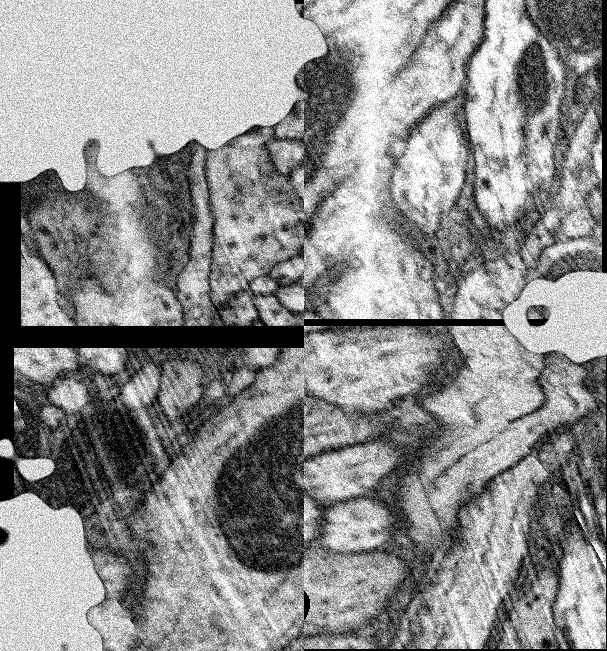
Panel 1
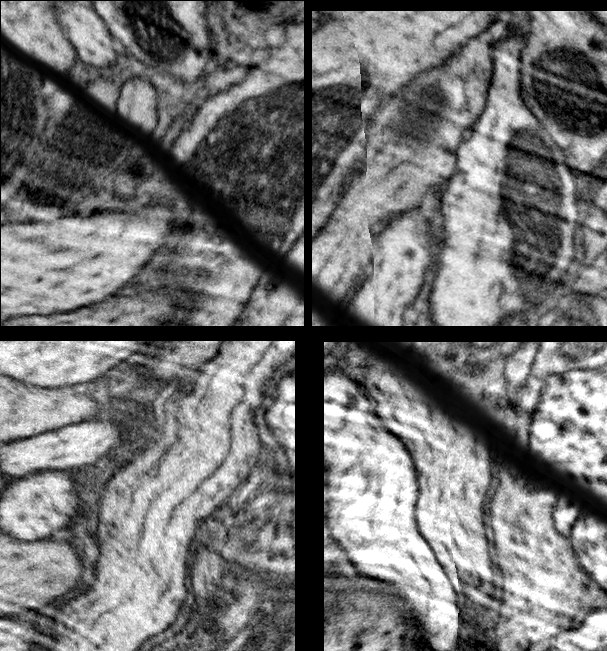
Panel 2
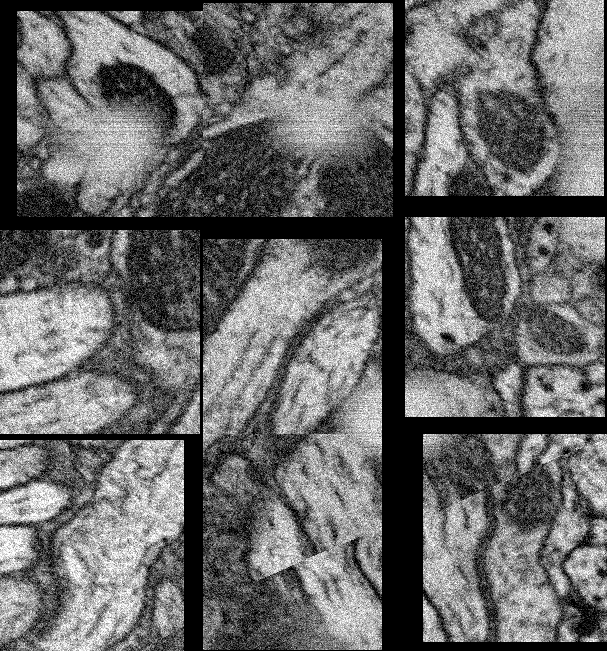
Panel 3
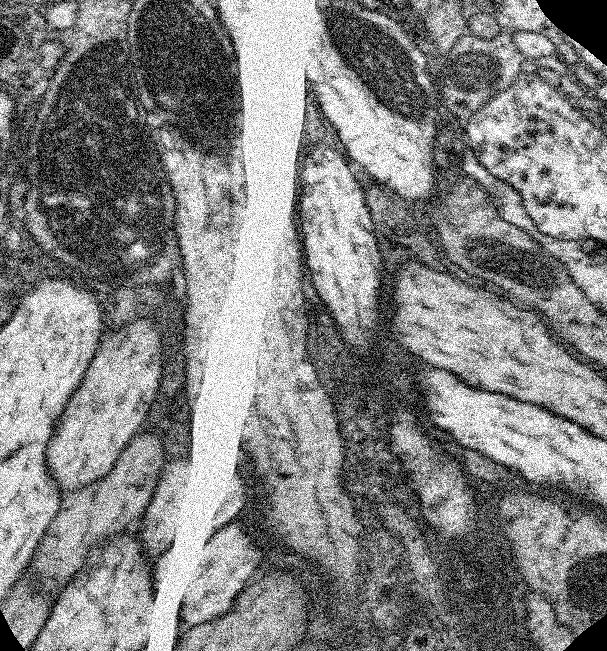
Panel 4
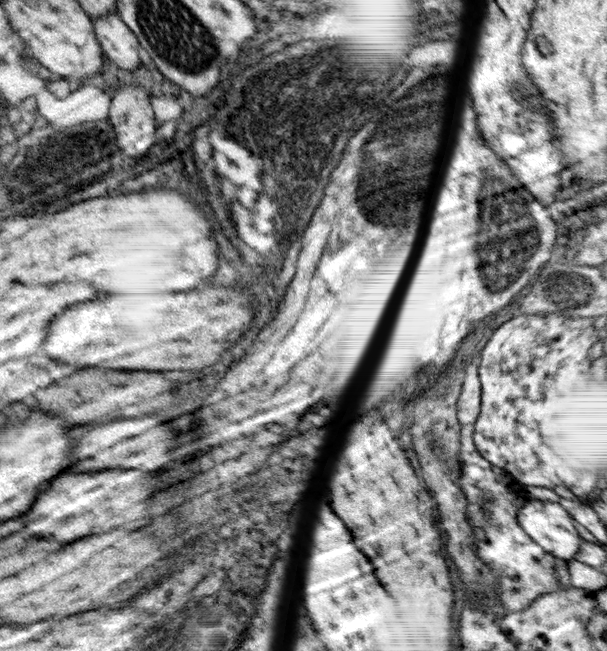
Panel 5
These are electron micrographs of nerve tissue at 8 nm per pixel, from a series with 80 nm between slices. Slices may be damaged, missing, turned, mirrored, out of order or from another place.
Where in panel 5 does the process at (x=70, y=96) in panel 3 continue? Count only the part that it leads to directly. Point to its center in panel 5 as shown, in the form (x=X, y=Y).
(x=120, y=43)

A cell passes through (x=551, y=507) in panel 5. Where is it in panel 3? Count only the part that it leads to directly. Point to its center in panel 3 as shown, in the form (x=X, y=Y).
(x=588, y=566)

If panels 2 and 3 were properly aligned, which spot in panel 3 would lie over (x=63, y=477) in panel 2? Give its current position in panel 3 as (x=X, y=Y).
(x=2, y=533)

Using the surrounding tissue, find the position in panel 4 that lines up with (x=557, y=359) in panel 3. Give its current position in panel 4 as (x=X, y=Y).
(x=486, y=102)

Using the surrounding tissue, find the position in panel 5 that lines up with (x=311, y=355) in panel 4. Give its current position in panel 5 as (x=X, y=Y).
(x=308, y=413)

